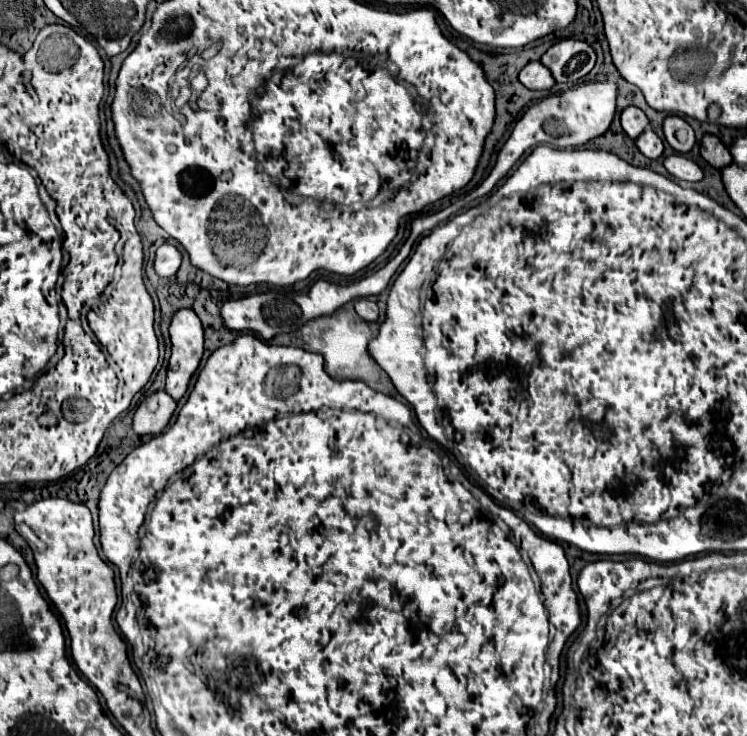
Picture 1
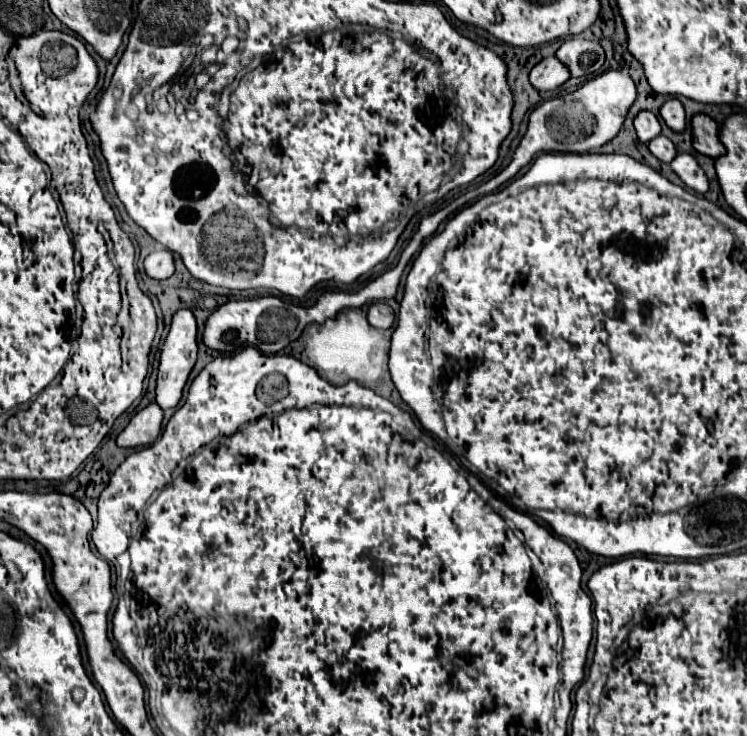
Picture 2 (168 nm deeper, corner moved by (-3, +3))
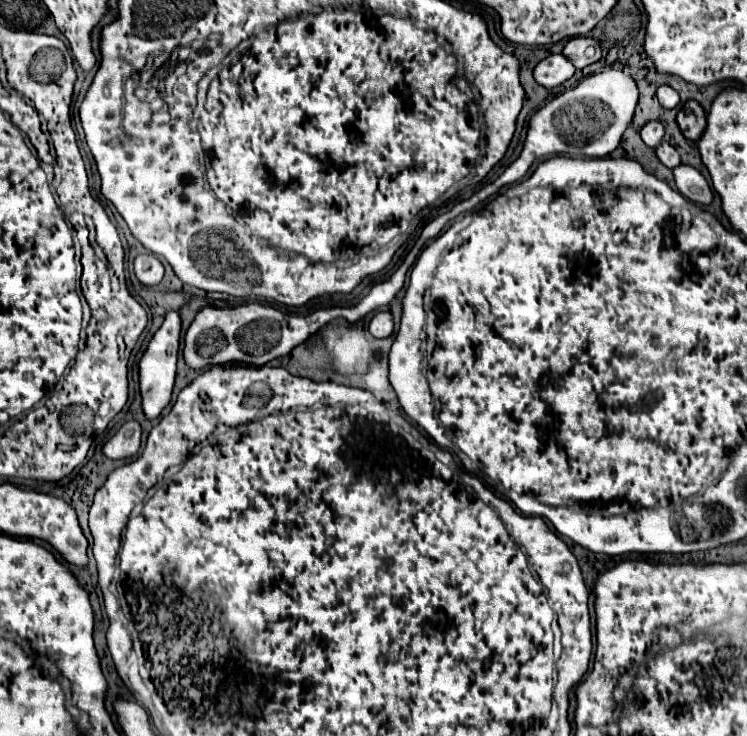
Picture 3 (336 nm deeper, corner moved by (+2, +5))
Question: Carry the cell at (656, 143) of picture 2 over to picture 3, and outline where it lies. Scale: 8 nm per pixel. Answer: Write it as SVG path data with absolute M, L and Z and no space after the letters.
M663 142L663 144L661 144L661 148L657 148L655 152L657 152L659 160L661 160L667 168L677 168L677 166L681 164L677 150L675 150L671 144L667 144L667 142Z

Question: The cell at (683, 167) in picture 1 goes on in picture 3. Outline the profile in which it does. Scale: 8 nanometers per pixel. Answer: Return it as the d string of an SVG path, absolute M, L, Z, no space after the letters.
M681 164L673 170L673 174L675 174L675 184L677 184L679 192L687 200L691 200L695 204L703 204L703 206L711 204L713 192L711 192L707 180L695 168L691 168L687 164Z

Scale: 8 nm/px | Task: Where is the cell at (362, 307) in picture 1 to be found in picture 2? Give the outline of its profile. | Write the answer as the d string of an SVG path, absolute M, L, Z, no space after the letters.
M374 302L368 308L368 322L374 328L390 328L392 322L394 322L394 312L392 312L392 308L388 304Z

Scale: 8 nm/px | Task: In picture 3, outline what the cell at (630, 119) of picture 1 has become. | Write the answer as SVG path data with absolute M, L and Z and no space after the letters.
M649 122L641 130L641 138L649 148L657 148L665 136L665 128L661 122Z

